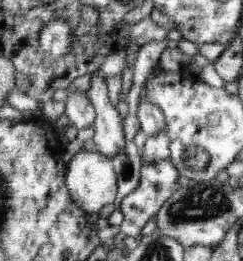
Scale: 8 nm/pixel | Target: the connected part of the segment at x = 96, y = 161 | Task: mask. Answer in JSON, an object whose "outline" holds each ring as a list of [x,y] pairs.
{"outline":[[[81,149],[66,165],[65,184],[83,211],[98,213],[105,204],[113,203],[117,193],[112,158]]]}

